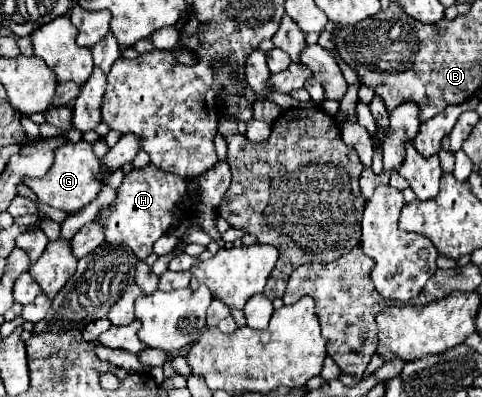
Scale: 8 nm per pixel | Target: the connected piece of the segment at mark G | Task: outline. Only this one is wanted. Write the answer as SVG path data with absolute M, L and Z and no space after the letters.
M84 140L76 142L76 144L66 142L54 150L54 162L52 162L52 166L44 178L26 178L22 182L28 188L32 188L34 194L42 202L46 202L58 210L64 210L64 212L78 212L86 204L90 204L102 188L102 184L96 178L98 166L100 166L100 160L94 156L90 142L84 142Z

